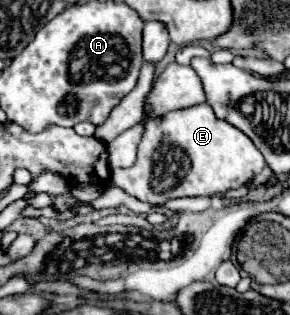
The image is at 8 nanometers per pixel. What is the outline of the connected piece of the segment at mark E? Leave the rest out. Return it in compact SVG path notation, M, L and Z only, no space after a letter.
M198 104L198 106L186 108L186 110L168 112L156 120L150 120L146 124L142 142L138 146L136 164L132 168L112 170L112 182L142 202L162 204L172 198L212 196L218 192L226 192L230 188L238 188L252 176L260 174L264 166L266 166L264 156L242 130L228 124L226 120L216 118L208 104Z

